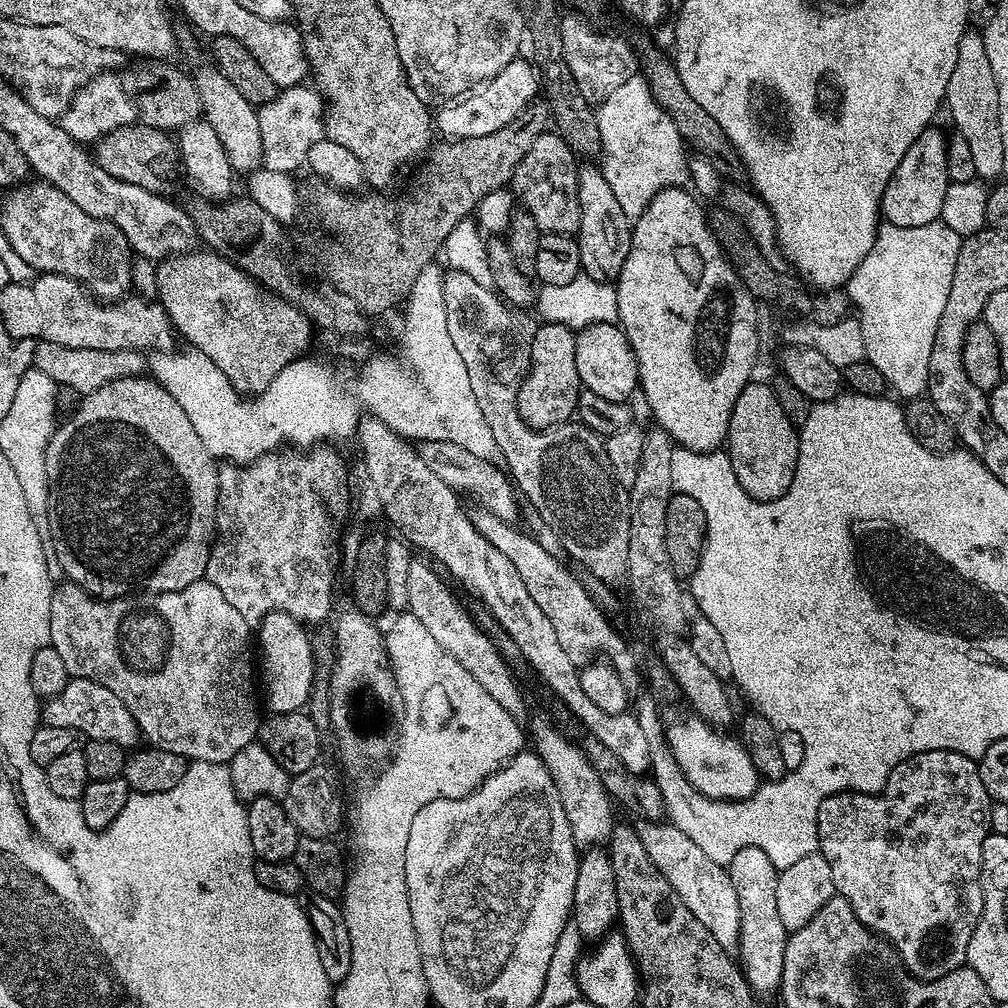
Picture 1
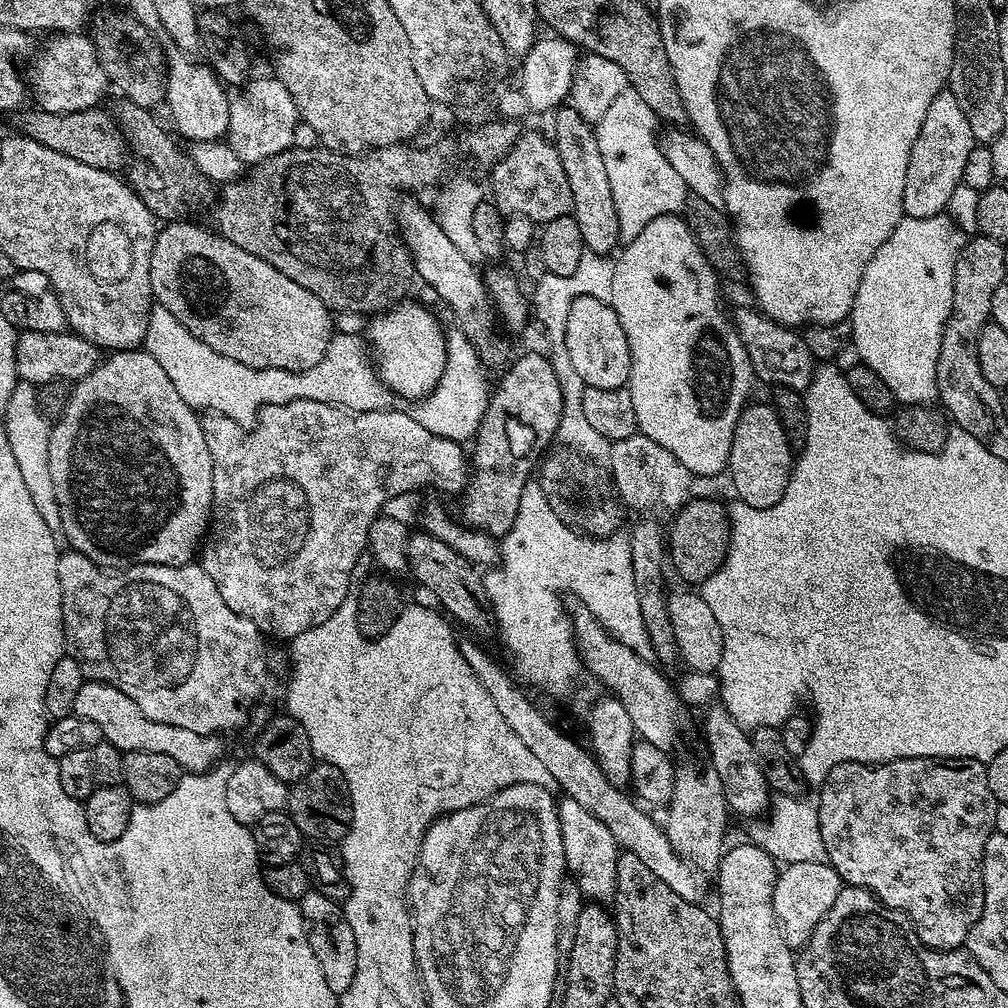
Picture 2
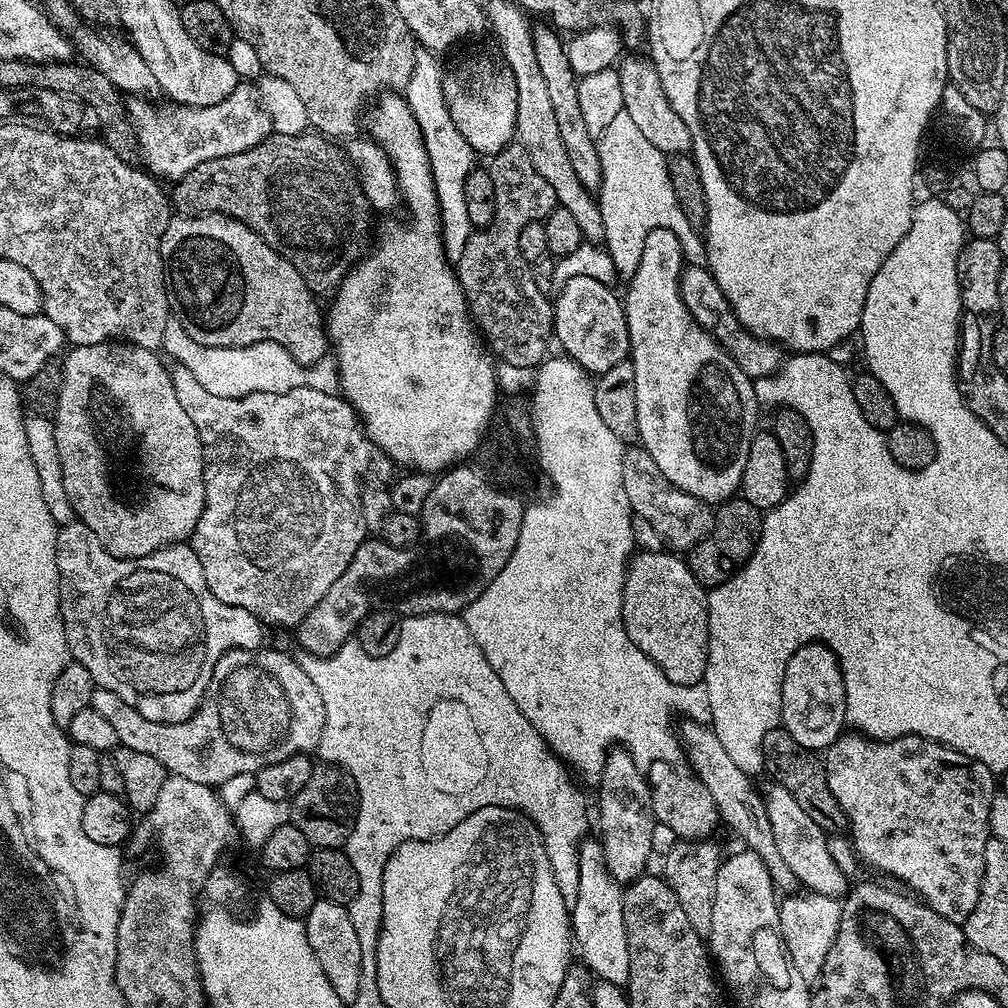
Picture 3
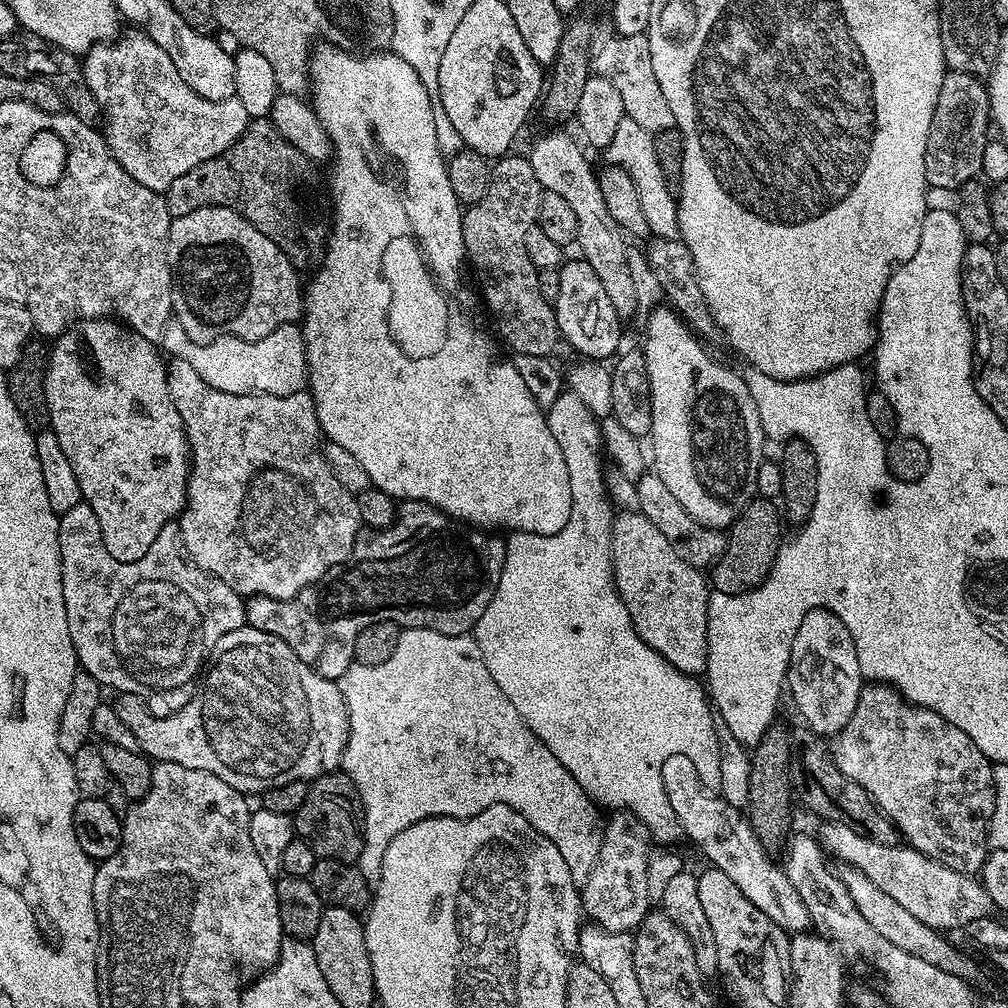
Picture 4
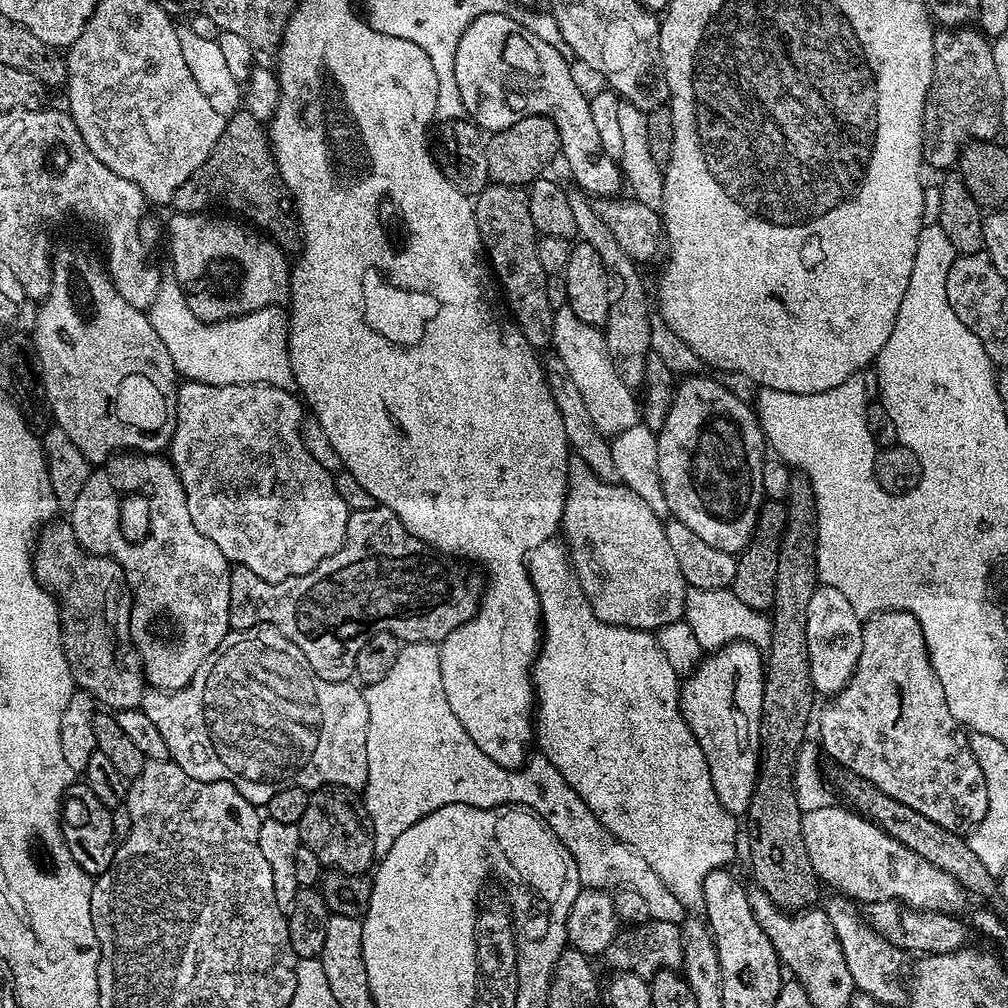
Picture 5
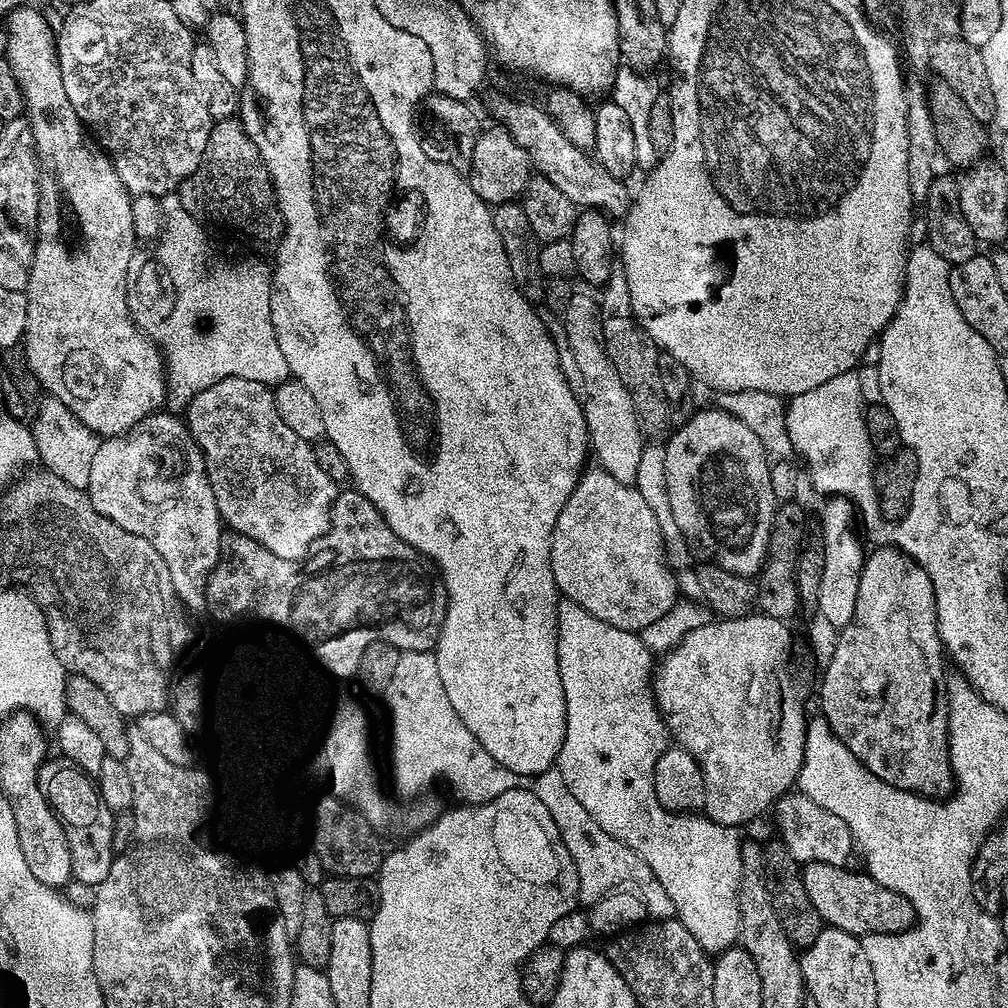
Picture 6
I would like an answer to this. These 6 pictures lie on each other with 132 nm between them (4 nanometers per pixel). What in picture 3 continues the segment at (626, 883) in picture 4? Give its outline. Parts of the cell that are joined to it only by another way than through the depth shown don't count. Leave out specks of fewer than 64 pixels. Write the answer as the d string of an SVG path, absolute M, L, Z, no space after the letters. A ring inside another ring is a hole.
M614 746L609 749L603 772L598 781L598 812L600 814L600 841L607 868L621 884L636 880L645 873L648 855L654 846L654 834L658 821L653 814L653 798L647 777L625 749Z

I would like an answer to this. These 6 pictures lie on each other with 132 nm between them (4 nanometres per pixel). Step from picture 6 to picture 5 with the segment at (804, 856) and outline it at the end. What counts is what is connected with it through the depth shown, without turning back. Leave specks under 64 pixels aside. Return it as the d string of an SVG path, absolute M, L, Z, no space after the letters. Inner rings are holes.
M830 803L800 817L806 854L810 854L817 877L827 887L829 884L832 890L864 906L900 900L921 912L957 911L956 904L963 902L966 891L954 877L900 844L860 812L848 806L836 807Z

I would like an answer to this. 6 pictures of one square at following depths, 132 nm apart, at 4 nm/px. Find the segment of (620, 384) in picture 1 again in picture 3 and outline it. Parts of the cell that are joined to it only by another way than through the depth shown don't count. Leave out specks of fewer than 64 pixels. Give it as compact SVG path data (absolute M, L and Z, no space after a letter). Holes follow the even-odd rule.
M578 276L570 278L559 285L554 296L554 336L563 351L578 366L582 366L590 374L599 374L610 370L610 366L618 366L618 362L629 359L632 347L628 333L628 319L624 313L624 305L619 295L612 293L613 289L607 284L592 277Z

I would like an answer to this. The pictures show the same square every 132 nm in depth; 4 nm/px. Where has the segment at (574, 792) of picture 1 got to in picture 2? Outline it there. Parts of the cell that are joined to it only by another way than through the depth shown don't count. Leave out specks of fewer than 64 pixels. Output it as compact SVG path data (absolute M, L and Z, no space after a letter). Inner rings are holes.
M564 796L559 801L560 829L564 847L565 869L576 879L575 887L581 896L592 902L608 902L616 895L616 867L621 849L614 842L614 834L590 814L590 810L574 802L574 798Z

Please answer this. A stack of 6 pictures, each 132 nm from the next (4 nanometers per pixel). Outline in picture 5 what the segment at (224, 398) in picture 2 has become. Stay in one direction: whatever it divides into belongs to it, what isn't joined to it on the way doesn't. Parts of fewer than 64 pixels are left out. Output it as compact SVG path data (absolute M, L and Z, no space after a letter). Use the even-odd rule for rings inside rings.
M164 278L154 302L146 311L154 330L158 330L158 338L162 338L166 350L170 350L173 366L185 381L214 386L269 384L287 392L296 388L288 353L289 313L283 307L254 310L233 320L208 324L190 310L184 291L175 279Z

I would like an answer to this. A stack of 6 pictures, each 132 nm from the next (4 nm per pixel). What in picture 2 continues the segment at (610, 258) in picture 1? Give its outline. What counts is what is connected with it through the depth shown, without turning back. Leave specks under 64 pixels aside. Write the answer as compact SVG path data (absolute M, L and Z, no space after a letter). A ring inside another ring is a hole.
M571 106L555 109L552 118L550 139L558 150L558 158L562 158L566 179L570 181L572 195L570 214L578 222L578 230L582 230L585 249L602 256L615 253L621 243L618 210L614 210L614 193L610 191L610 177L606 174L606 162L602 162L602 154L598 151L595 127L588 124L586 118L582 118L582 114L578 114Z

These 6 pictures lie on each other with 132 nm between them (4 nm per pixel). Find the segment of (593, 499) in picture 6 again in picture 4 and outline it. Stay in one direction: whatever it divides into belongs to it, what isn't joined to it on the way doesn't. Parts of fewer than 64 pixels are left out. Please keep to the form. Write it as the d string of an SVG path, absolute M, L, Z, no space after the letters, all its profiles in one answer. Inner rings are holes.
M636 511L620 512L612 521L612 576L616 579L616 593L622 598L622 602L632 619L632 625L636 627L636 633L640 635L642 642L646 642L646 646L650 646L659 656L666 658L666 662L670 662L670 666L674 666L680 672L685 672L687 676L699 677L708 666L708 597L710 595L710 584L705 573L689 562L684 562L674 552L673 546L670 546L665 535L640 511Z

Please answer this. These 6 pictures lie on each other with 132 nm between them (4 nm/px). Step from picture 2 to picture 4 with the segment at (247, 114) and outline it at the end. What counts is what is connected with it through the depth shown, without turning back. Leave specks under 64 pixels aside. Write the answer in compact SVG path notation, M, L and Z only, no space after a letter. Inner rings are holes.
M142 30L128 31L132 32L125 31L111 42L96 44L83 53L84 77L86 86L90 86L90 94L94 94L100 107L104 124L102 135L114 159L130 178L134 178L134 182L142 182L142 186L163 194L174 178L182 178L186 170L194 170L194 166L229 148L248 128L250 117L246 114L246 106L242 106L235 96L211 100L190 90L182 74L178 74L178 66L170 62L170 54L166 54L158 42L151 40Z

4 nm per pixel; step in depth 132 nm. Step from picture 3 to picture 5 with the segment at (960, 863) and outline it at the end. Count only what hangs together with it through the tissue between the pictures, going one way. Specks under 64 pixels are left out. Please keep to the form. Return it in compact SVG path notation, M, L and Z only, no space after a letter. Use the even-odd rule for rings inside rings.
M878 612L863 621L861 634L862 650L858 655L857 666L853 670L852 676L845 682L844 688L827 701L829 704L821 712L819 709L818 712L818 724L820 720L818 744L823 755L827 759L829 756L830 759L837 760L838 763L836 764L841 769L848 769L854 774L860 775L862 779L872 782L878 790L884 791L890 798L918 811L923 817L938 822L946 830L961 834L967 833L980 824L982 818L986 818L986 810L988 809L986 778L982 774L982 766L978 766L978 758L974 758L974 750L970 750L969 733L956 721L956 714L950 710L950 706L946 706L946 693L942 690L942 682L938 682L938 674L934 674L934 666L928 657L926 638L922 634L922 626L918 622L918 618L914 618L914 614L909 612Z

